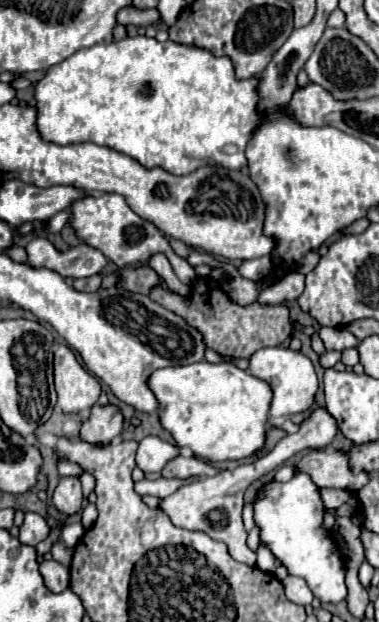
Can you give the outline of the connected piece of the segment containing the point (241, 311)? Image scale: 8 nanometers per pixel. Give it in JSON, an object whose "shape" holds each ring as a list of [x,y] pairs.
{"shape":[[[197,278],[191,284],[191,292],[187,296],[163,286],[153,286],[149,298],[159,302],[161,306],[167,306],[167,310],[187,318],[191,326],[199,326],[199,330],[203,330],[203,338],[207,338],[207,346],[223,356],[251,358],[259,348],[281,346],[293,334],[289,308],[285,304],[261,304],[259,300],[255,300],[249,306],[239,306],[221,290],[221,286],[213,278]]]}

